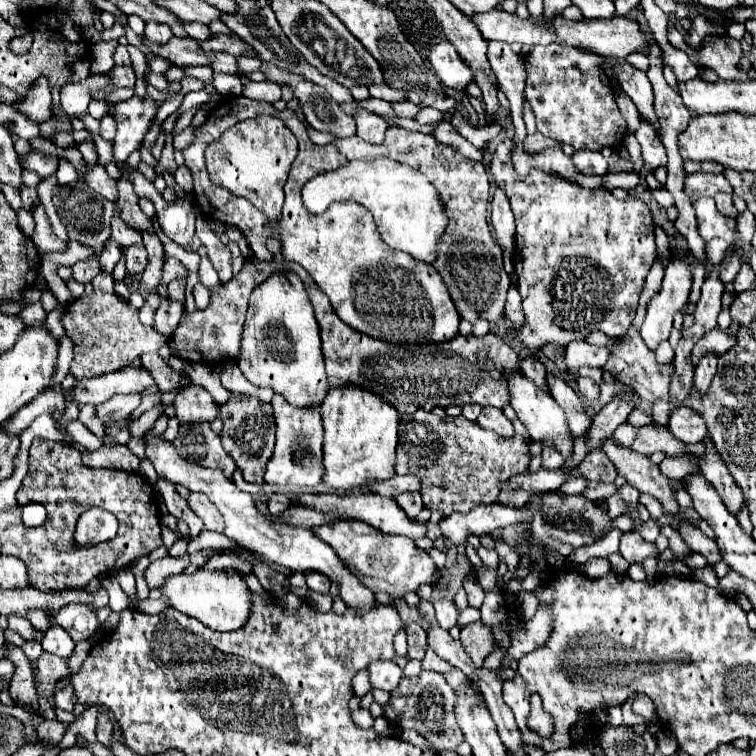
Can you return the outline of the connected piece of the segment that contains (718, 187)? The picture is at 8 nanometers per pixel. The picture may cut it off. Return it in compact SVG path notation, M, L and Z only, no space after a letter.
M706 172L688 174L684 188L688 194L698 196L714 196L718 192L732 194L732 186L728 186L728 180L722 174L706 174Z

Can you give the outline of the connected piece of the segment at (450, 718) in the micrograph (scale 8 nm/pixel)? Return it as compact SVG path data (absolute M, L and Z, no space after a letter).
M422 672L416 678L402 678L392 692L390 702L384 706L384 716L400 728L412 728L426 736L434 750L456 750L464 742L464 732L456 722L456 692L438 672Z

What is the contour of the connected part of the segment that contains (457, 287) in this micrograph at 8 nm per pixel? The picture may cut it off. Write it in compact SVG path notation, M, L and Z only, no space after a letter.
M394 126L386 130L386 140L382 148L386 158L410 164L424 176L432 178L432 184L444 202L444 214L448 214L448 230L444 230L440 242L436 244L438 256L436 264L432 266L438 270L446 288L450 290L458 314L470 324L480 318L488 320L490 324L498 322L504 316L504 302L510 280L504 270L502 250L496 244L488 226L490 176L486 166L482 162L464 158L460 152L440 144L430 134L408 132Z

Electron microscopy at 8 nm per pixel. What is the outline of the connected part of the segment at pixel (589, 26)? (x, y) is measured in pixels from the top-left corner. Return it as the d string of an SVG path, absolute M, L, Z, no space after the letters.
M564 16L560 18L552 18L552 30L556 30L556 34L560 34L560 42L566 46L576 46L582 50L590 50L598 56L604 58L626 58L626 54L634 52L634 50L642 50L646 52L646 38L642 36L640 28L636 22L630 22L626 18L582 18L582 20L566 20Z

